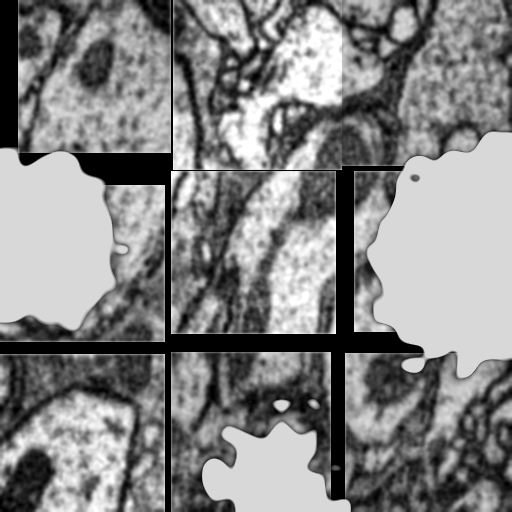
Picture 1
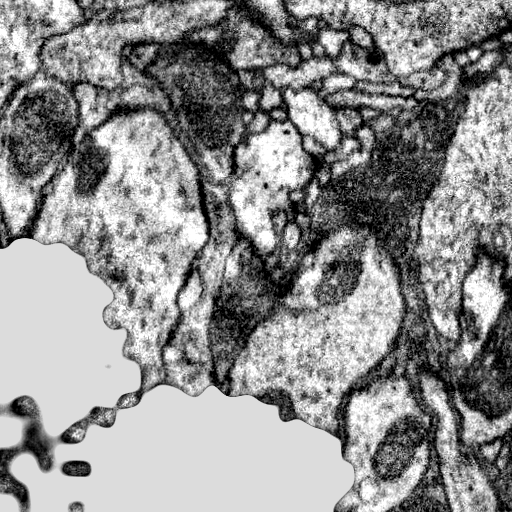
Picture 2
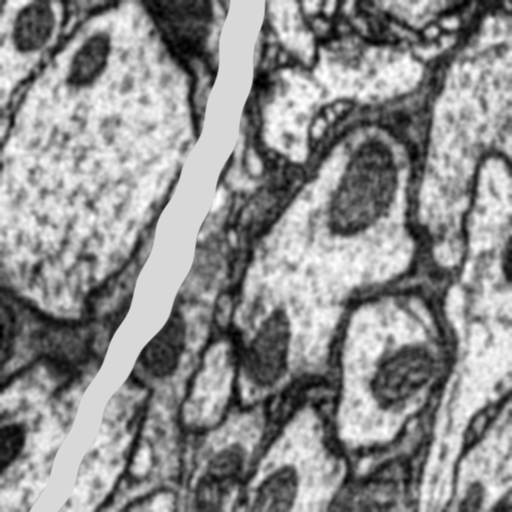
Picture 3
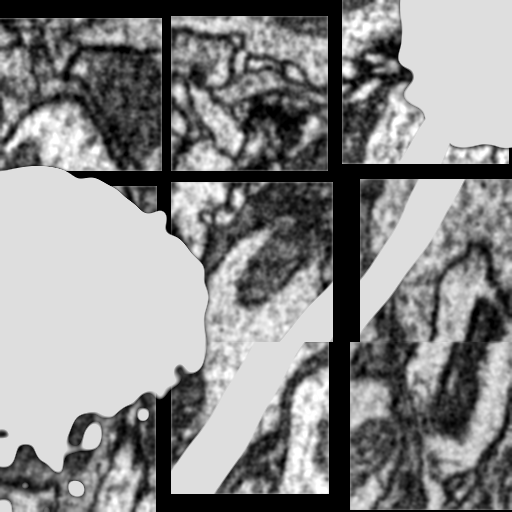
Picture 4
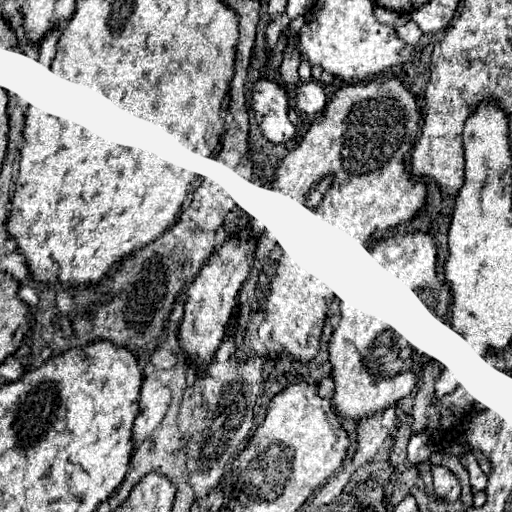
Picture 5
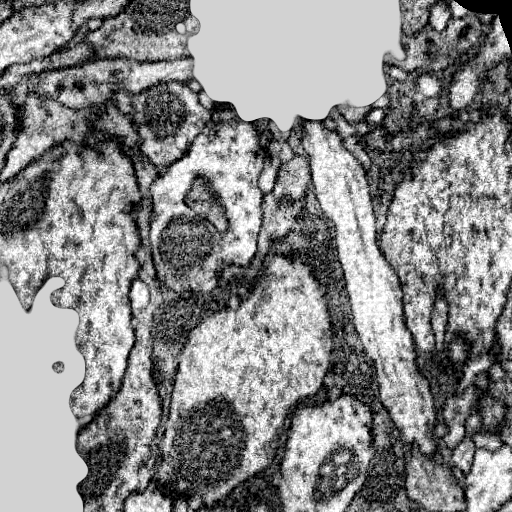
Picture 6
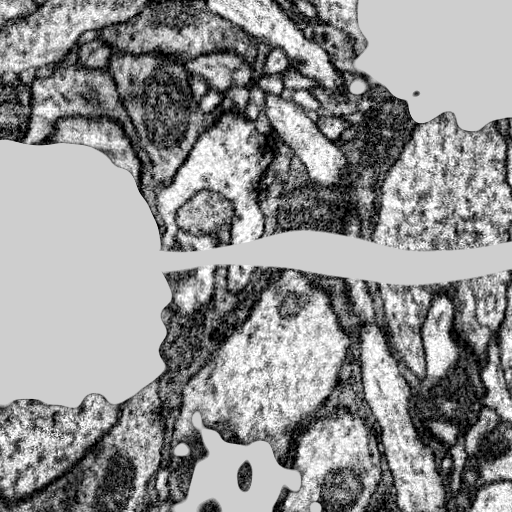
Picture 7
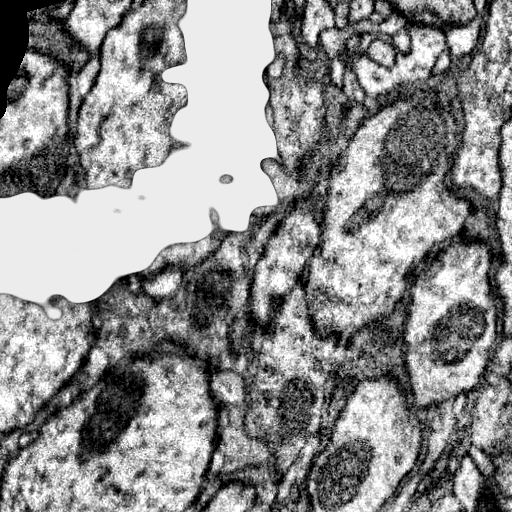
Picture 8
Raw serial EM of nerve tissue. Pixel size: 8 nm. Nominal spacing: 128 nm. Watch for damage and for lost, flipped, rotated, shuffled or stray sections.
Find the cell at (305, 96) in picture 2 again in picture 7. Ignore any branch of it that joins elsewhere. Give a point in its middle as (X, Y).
(325, 163)

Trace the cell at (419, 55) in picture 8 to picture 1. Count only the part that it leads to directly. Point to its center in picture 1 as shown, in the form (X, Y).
(316, 62)

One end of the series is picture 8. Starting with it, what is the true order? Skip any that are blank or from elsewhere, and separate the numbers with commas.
8, 5, 1, 3, 4, 2, 7, 6

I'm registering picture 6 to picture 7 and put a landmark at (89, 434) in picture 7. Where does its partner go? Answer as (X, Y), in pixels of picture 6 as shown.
(93, 386)

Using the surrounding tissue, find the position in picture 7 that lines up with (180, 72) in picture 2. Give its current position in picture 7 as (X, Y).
(141, 48)

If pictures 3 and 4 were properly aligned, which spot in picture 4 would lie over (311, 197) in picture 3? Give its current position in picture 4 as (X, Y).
(234, 254)

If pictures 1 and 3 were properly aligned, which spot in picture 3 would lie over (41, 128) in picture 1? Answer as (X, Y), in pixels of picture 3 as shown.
(39, 95)

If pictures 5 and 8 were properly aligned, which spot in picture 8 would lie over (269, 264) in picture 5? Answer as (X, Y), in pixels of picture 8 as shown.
(324, 276)

